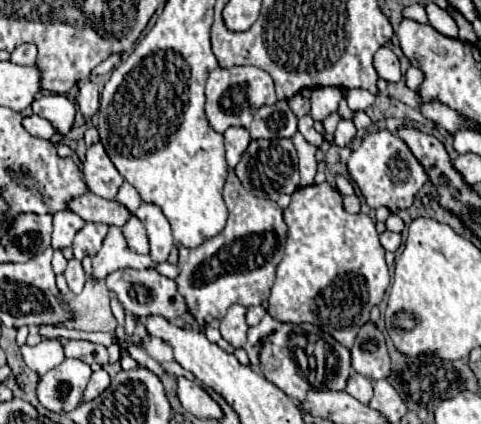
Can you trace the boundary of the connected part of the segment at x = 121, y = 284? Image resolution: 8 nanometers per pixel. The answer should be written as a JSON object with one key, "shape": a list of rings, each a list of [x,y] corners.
{"shape":[[[117,269],[107,277],[107,287],[117,293],[121,305],[125,307],[125,313],[131,313],[137,319],[151,317],[151,315],[161,315],[167,321],[175,321],[177,317],[181,317],[187,311],[183,297],[177,293],[175,281],[159,275],[155,269],[143,269],[143,271]]]}

